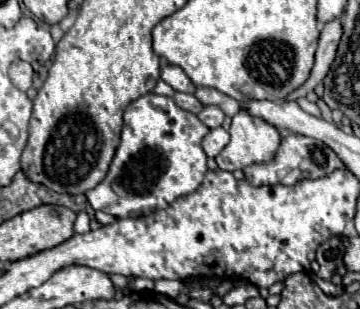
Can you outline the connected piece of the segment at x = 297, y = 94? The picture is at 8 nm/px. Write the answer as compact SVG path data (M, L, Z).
M333 20L333 22L327 22L327 24L321 26L319 44L317 44L317 52L315 52L315 66L313 66L313 70L311 70L311 76L307 78L305 84L301 84L299 88L295 88L295 90L285 98L285 102L307 96L307 92L311 92L317 84L323 82L323 78L327 76L329 66L331 66L331 62L333 62L333 58L335 58L335 52L337 52L341 34L343 34L343 28L341 28L341 22L339 22L339 20Z

